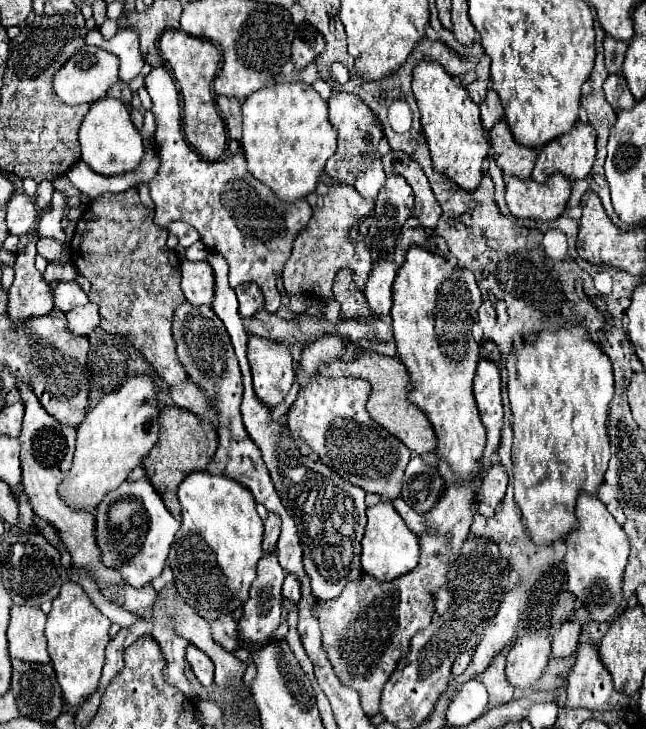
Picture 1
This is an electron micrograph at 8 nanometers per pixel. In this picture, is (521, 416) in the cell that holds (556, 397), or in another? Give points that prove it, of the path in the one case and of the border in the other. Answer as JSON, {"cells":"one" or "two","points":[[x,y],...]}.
{"cells":"one","points":[[545,389],[526,397]]}

